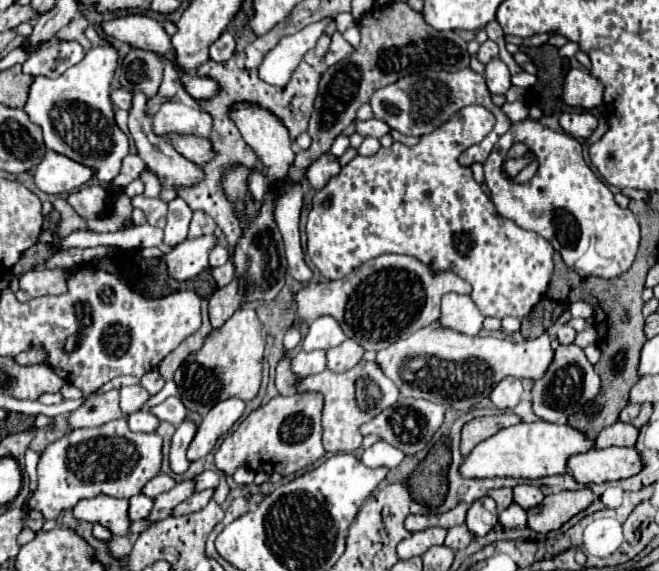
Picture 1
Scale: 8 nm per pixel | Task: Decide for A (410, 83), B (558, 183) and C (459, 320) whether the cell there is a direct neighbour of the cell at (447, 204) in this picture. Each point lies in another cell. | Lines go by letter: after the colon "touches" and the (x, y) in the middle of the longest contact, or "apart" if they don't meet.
A: touches (474, 143)
B: touches (514, 221)
C: touches (476, 306)

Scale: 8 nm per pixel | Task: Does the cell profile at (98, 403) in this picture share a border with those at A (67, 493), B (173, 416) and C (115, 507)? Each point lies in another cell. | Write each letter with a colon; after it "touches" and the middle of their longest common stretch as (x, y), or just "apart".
A: touches (98, 425)
B: apart
C: apart

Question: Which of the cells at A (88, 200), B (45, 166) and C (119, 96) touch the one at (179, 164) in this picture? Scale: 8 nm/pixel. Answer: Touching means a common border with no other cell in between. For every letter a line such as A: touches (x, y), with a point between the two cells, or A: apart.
A: apart
B: apart
C: touches (131, 101)

